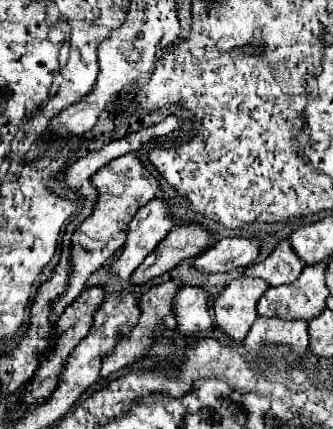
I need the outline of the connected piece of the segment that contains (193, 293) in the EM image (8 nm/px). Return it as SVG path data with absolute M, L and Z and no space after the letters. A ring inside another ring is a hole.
M184 286L174 298L174 312L178 330L182 334L198 334L212 326L208 304L208 290L204 286Z

